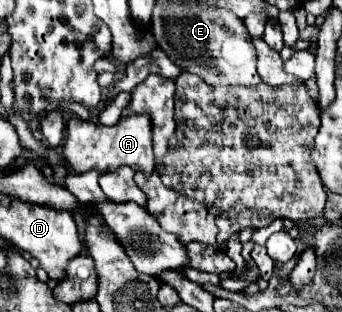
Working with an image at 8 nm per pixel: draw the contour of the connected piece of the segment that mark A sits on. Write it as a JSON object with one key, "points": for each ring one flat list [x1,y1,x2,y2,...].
{"points":[[78,116,66,122,66,136,62,142,64,160,78,174,98,168,100,172,114,172,120,166,130,166,132,170,140,170,146,176,154,172,154,154,150,144,150,118,148,116,128,116,122,118,116,126,106,128,98,122,80,120]]}

